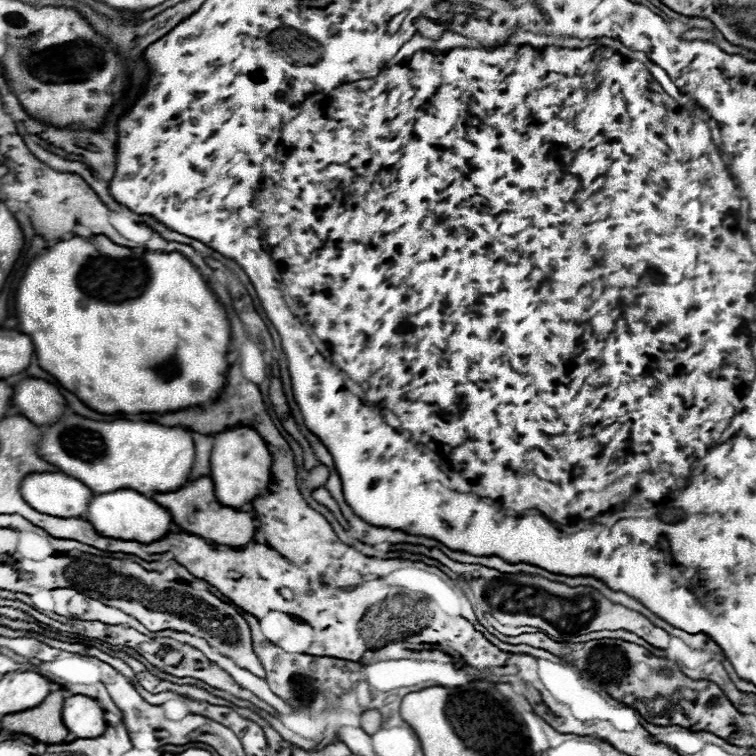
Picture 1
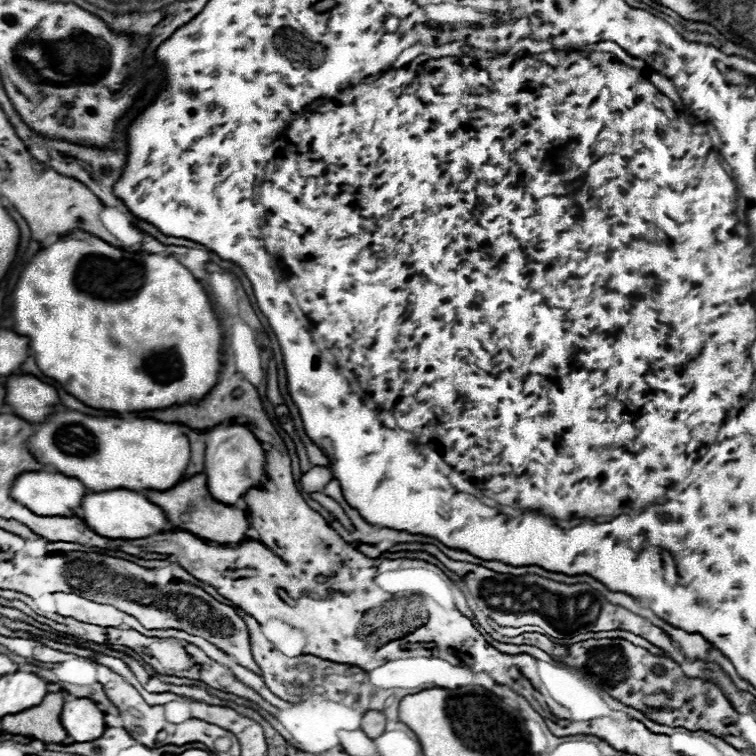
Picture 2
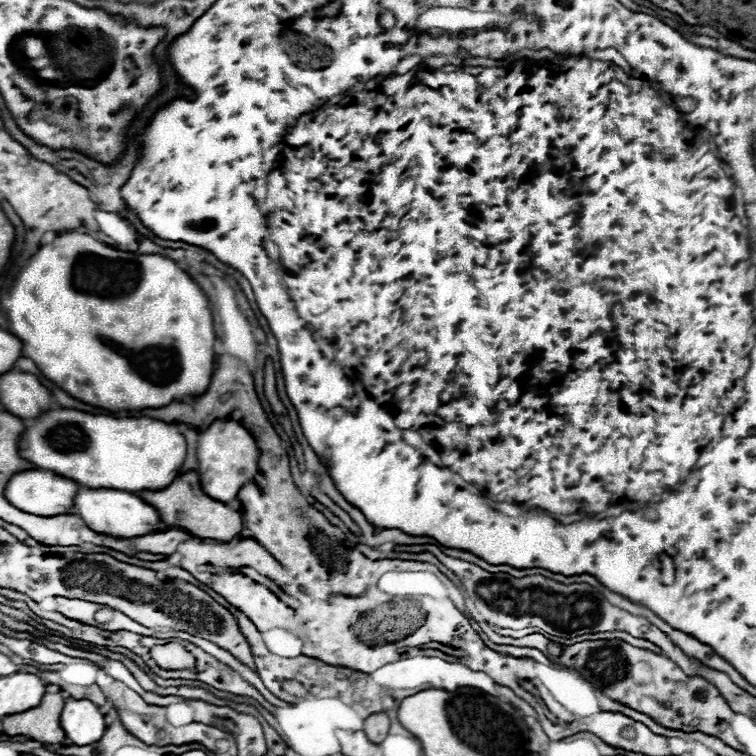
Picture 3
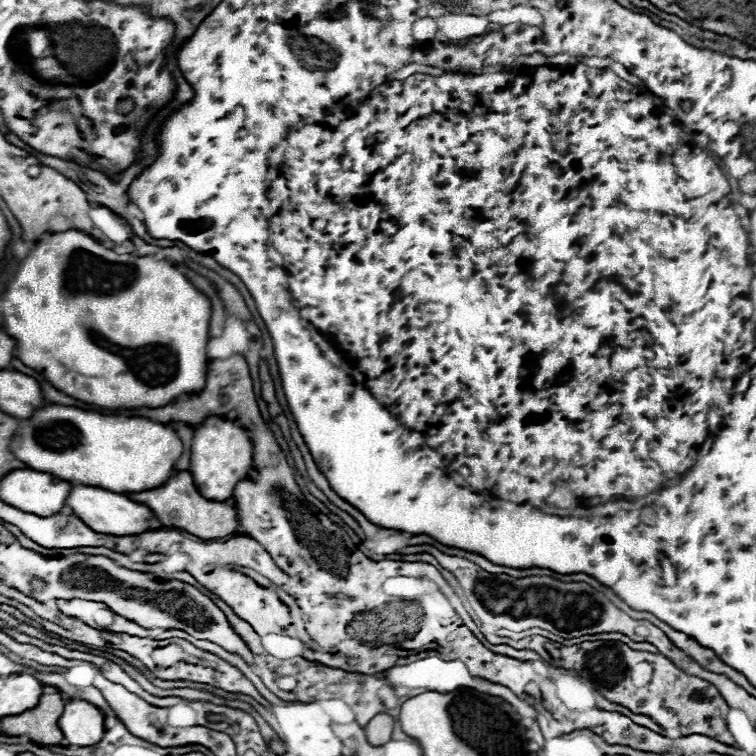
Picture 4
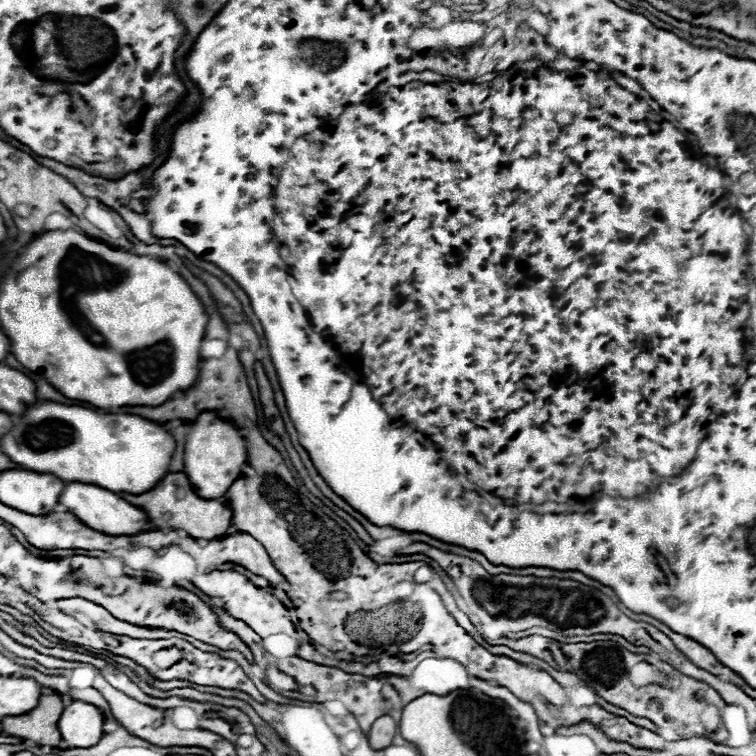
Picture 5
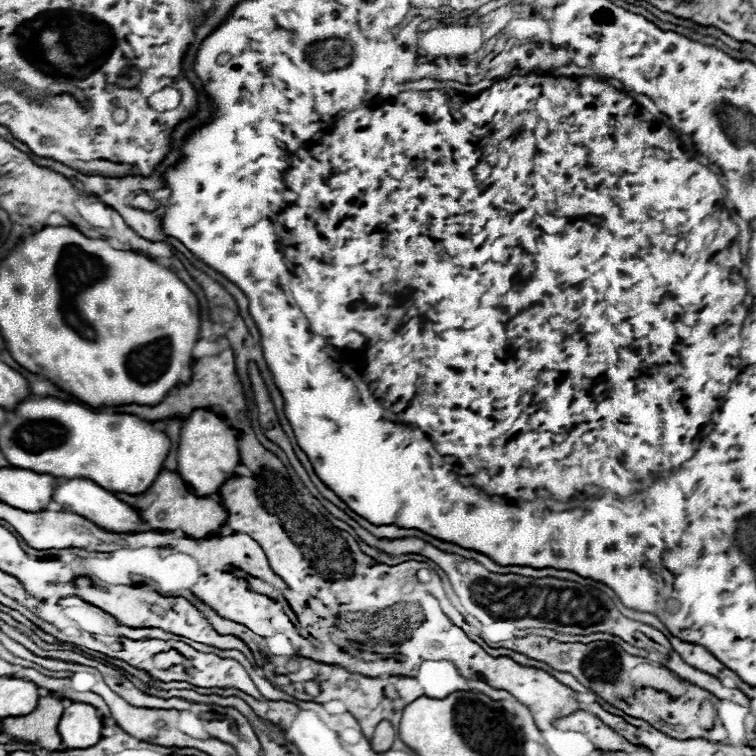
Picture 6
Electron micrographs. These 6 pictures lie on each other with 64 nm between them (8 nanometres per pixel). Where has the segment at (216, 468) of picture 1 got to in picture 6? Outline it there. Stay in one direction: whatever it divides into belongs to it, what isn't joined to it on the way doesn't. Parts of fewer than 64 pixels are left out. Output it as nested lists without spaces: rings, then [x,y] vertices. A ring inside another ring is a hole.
[[[194,410],[188,418],[184,418],[178,444],[178,474],[196,496],[218,494],[218,490],[232,478],[238,464],[238,436],[224,420],[208,410]]]

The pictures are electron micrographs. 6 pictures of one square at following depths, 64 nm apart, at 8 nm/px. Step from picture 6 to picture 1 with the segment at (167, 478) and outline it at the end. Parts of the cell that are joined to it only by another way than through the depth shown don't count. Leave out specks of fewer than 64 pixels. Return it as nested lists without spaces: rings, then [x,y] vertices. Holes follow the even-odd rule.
[[[202,476],[202,478],[182,486],[176,492],[158,492],[152,496],[152,500],[156,500],[160,506],[168,508],[172,514],[172,520],[190,534],[198,534],[206,540],[214,540],[218,544],[226,544],[226,546],[234,546],[234,548],[246,546],[248,542],[254,540],[256,524],[252,522],[252,516],[248,512],[240,512],[230,506],[222,506],[216,500],[214,482],[208,476]]]

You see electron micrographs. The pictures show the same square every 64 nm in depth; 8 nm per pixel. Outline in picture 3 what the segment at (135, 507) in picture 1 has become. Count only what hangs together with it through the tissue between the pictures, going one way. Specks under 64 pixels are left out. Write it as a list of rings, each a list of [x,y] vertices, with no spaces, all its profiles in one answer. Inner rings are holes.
[[[80,488],[74,506],[78,508],[80,518],[92,528],[94,532],[108,534],[108,536],[120,536],[120,538],[136,538],[152,532],[160,532],[166,528],[166,524],[160,520],[160,514],[156,508],[152,508],[148,502],[144,502],[140,496],[124,490],[94,490],[94,488]]]

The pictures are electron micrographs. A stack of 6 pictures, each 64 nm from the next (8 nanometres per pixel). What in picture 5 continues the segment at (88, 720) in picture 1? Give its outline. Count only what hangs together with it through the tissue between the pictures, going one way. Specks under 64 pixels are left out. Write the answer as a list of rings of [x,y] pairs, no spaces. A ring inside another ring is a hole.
[[[74,700],[70,706],[64,708],[58,720],[58,730],[68,748],[90,748],[104,736],[102,724],[104,716],[96,706]]]

